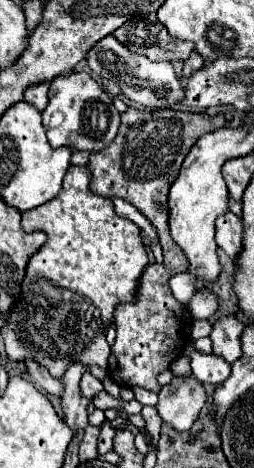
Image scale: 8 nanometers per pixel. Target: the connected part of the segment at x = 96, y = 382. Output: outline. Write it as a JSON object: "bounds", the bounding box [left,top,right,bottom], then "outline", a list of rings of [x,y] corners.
{"bounds":[80,373,104,401],"outline":[[[84,373],[84,377],[82,377],[82,381],[80,381],[80,393],[88,399],[88,401],[92,401],[94,399],[94,395],[96,393],[100,393],[104,387],[102,387],[102,381],[100,379],[96,379],[92,373]]]}

